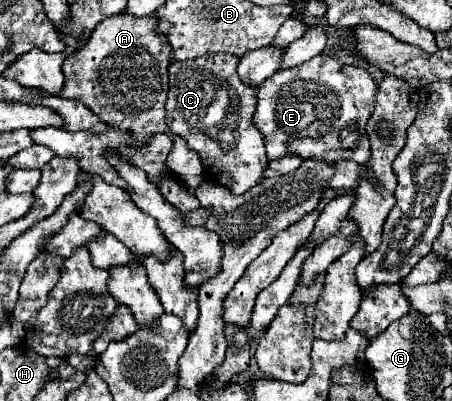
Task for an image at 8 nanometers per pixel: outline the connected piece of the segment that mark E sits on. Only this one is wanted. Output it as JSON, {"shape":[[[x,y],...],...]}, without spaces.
{"shape":[[[321,53],[301,65],[277,71],[259,85],[253,123],[265,137],[269,161],[297,153],[303,159],[323,157],[331,163],[353,159],[365,165],[371,159],[365,127],[375,97],[377,85],[363,67],[343,65],[335,57]]]}

